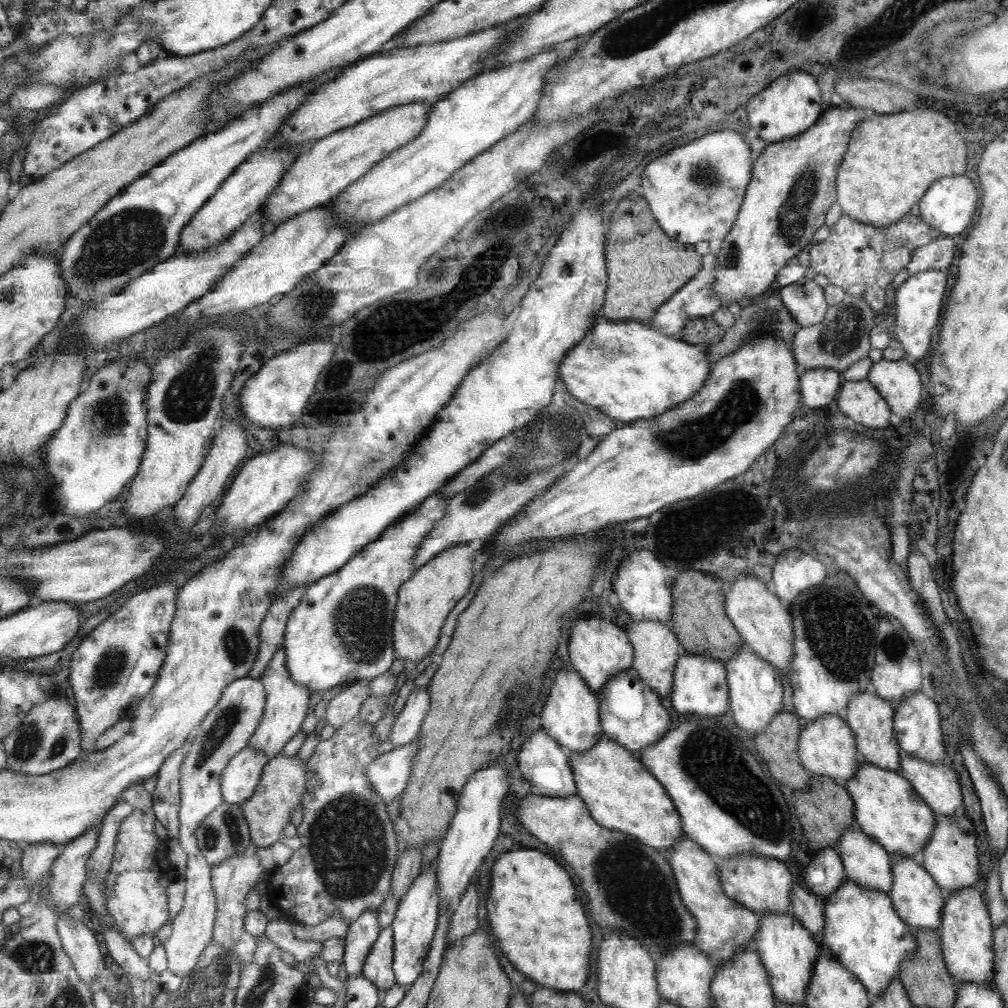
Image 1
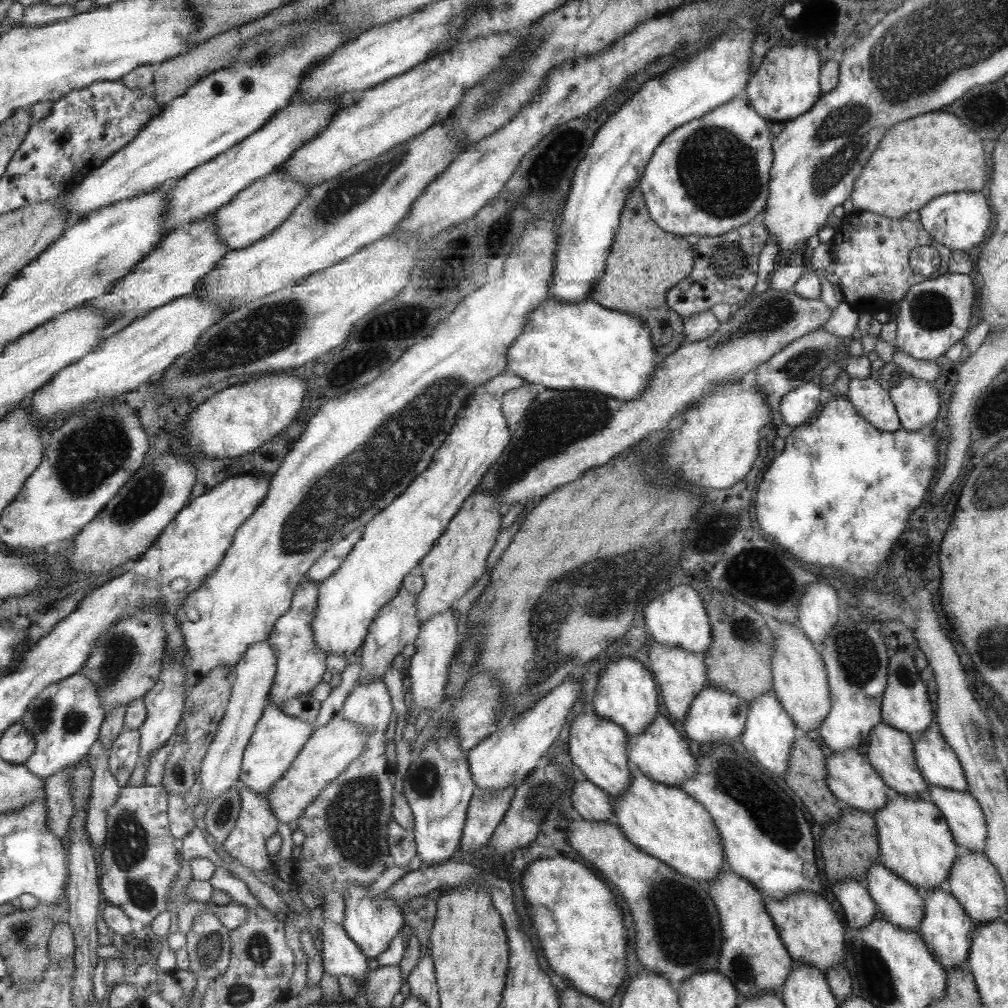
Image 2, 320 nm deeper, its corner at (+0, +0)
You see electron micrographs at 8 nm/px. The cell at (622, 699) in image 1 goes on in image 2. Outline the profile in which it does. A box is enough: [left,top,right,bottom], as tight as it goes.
[627,714,697,787]

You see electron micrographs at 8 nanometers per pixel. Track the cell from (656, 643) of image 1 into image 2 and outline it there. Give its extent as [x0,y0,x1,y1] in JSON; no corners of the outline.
[648,643,708,724]

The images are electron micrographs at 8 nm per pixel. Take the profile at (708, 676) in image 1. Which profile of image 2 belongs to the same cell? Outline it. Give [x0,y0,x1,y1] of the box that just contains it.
[681,686,748,742]

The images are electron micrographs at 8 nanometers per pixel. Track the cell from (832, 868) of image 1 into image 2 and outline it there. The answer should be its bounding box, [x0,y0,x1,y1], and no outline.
[831,880,879,929]

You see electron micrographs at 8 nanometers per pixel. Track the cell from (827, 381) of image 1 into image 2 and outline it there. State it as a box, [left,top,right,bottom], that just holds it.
[779,381,821,428]

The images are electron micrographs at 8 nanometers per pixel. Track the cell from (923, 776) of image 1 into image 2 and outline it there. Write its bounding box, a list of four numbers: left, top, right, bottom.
[927,784,987,853]

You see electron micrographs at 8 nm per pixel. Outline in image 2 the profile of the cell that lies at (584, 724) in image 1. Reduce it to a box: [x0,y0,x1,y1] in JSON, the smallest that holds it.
[568,712,632,797]

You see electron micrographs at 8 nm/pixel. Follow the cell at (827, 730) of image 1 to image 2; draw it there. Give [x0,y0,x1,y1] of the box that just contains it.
[826,749,887,813]

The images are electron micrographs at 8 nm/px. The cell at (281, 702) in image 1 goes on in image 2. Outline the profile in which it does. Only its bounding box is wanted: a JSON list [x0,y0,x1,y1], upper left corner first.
[269,579,328,708]

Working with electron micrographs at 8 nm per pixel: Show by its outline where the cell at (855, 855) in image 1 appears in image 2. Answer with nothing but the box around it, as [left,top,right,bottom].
[863,862,925,932]

